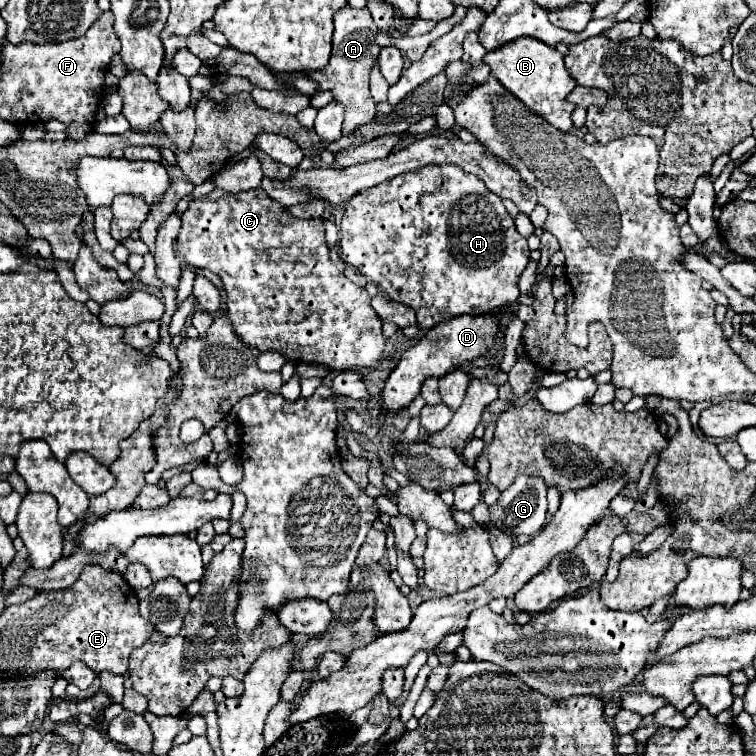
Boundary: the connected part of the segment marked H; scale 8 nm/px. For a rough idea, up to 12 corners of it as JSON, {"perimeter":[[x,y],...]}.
{"perimeter":[[455,164],[357,192],[341,258],[421,328],[519,298],[527,240]]}

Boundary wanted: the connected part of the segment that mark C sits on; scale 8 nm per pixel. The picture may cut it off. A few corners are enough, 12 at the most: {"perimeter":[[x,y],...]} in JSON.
{"perimeter":[[261,188],[189,202],[177,252],[227,290],[235,334],[335,372],[381,318],[321,218]]}

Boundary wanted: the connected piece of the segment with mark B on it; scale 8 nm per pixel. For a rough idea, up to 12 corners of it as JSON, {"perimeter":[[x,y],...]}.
{"perimeter":[[531,37],[485,54],[491,74],[559,132],[577,86]]}

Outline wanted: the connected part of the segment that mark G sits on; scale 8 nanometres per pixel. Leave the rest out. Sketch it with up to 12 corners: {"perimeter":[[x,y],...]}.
{"perimeter":[[519,474],[489,506],[489,522],[535,536],[547,518],[547,486]]}

